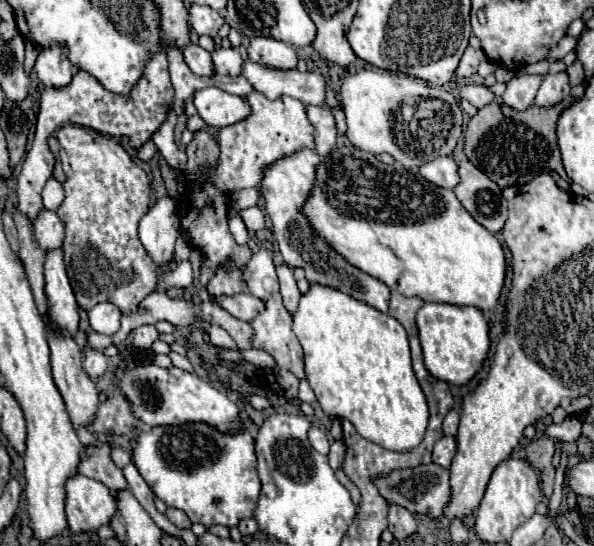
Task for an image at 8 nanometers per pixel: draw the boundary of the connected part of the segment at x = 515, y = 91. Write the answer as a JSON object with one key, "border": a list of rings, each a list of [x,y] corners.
{"border":[[[518,76],[508,82],[506,92],[502,94],[502,104],[510,106],[514,110],[526,110],[532,106],[534,96],[538,92],[538,86],[542,82],[542,76]]]}

